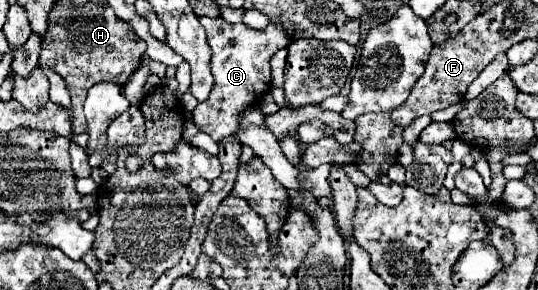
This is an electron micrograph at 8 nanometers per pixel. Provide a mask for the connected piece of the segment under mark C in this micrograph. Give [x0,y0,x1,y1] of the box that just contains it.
[191,17,291,141]

